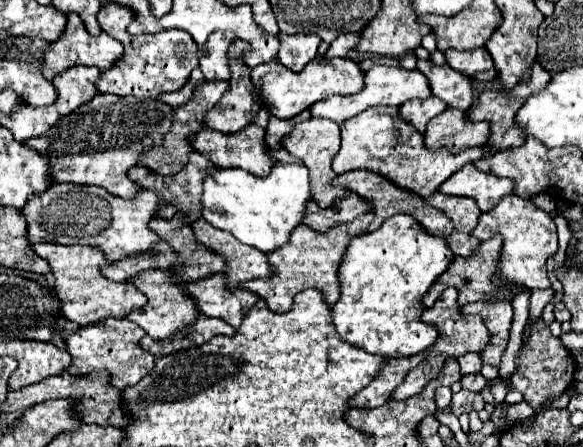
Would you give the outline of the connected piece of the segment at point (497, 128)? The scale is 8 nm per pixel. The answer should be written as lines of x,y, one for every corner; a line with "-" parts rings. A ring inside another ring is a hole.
535,62
533,68
531,68
531,80
517,84
511,92
483,92
483,94
477,96
477,104
473,108
469,108
467,114
469,114
469,120
487,120
487,122
491,122
493,132
491,132
491,138
487,142
489,146
493,146
497,150
505,150
505,148
521,146
521,142
525,142
525,138
527,138
525,130
517,130
517,122
515,122
517,110
525,104
525,98
529,98
537,90
543,90
549,84
549,78
551,78
551,74
547,70
543,70
543,66
539,62

